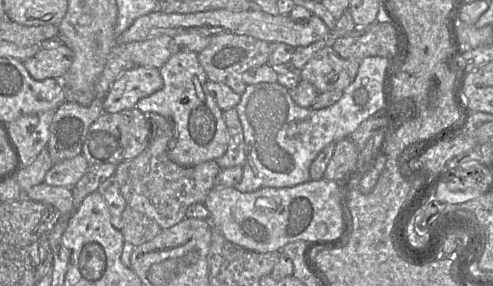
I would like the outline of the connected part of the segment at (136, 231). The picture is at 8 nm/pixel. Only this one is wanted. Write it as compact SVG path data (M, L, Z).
M126 206L122 214L122 228L124 240L139 246L155 238L162 228L151 218Z

